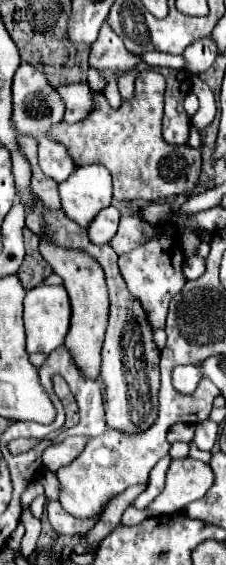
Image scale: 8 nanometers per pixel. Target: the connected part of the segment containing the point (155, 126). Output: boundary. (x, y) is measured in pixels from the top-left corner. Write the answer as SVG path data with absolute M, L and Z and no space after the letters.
M141 71L137 75L135 84L135 97L129 103L123 101L119 109L109 107L107 99L103 93L93 93L95 95L95 109L89 113L85 119L79 123L67 125L61 123L53 127L51 139L59 139L67 147L67 151L73 155L77 165L89 165L89 163L99 163L109 169L113 177L113 195L115 199L143 199L143 201L159 201L175 195L191 195L199 175L201 175L201 149L195 149L191 145L169 145L162 137L162 118L165 95L165 77L157 71Z

